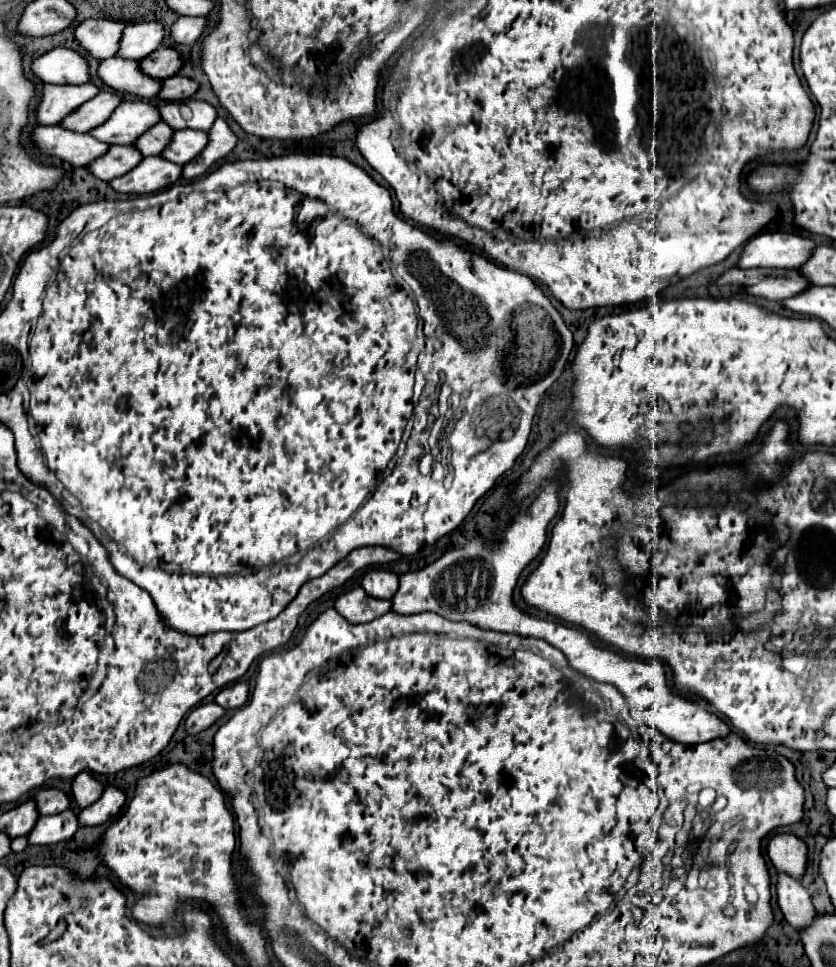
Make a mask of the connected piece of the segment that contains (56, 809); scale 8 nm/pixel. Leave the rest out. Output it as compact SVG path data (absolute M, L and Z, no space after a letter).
M43 788L35 794L35 802L41 814L59 814L71 806L71 798L57 788Z

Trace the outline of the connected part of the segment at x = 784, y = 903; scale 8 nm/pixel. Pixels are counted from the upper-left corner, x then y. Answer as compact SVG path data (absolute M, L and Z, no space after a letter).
M779 874L777 884L777 896L779 896L779 908L791 928L797 932L805 930L813 924L813 918L817 916L817 910L813 908L809 892L801 886L801 882L789 878L787 874Z

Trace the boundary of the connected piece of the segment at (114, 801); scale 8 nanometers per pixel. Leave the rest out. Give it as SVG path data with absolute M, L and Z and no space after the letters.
M107 786L103 796L95 804L91 804L91 806L81 810L79 824L81 826L99 826L99 824L105 824L107 820L111 820L113 816L119 814L119 810L125 804L125 800L127 800L127 796L125 796L123 790L119 790L115 786Z

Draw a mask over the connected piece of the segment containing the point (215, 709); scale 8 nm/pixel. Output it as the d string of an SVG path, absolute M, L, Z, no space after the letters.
M209 702L209 704L201 704L197 708L191 710L191 714L187 716L185 720L185 730L187 734L199 734L203 730L207 730L213 722L217 722L221 716L223 716L223 708L215 702Z

